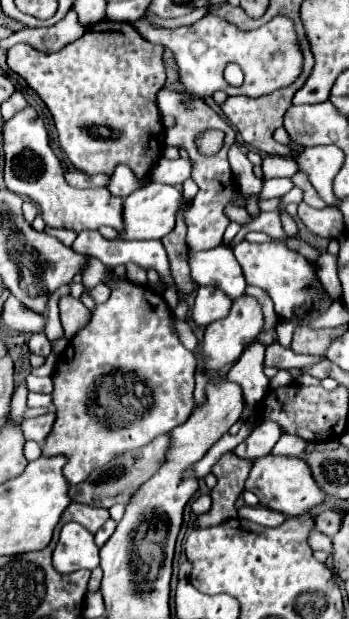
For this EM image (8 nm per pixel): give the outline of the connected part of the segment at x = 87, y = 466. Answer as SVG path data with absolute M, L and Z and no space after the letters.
M116 282L116 284L110 284L112 288L112 294L108 298L108 302L96 306L92 310L92 320L88 322L88 326L84 330L80 330L72 342L68 344L68 348L60 354L58 358L58 364L56 364L56 370L52 374L52 380L54 380L54 392L52 392L52 402L56 406L56 422L52 426L52 432L48 434L44 446L42 446L42 456L64 456L68 462L64 466L64 476L70 484L80 484L84 482L84 478L88 478L88 474L100 466L104 466L106 462L110 462L116 454L120 452L126 452L126 450L132 450L132 448L142 448L146 444L150 444L156 436L160 434L166 434L170 432L172 428L176 428L178 424L184 424L184 420L188 420L188 416L192 414L192 408L194 408L194 398L192 398L192 392L194 392L194 374L196 374L196 366L198 366L198 360L196 356L186 350L178 336L174 334L172 326L170 326L170 310L164 302L162 296L158 296L154 290L150 290L148 286L136 286L136 284L130 284L130 282Z

